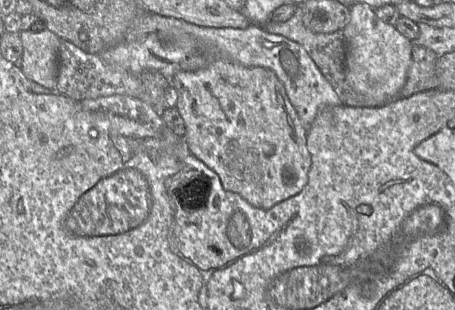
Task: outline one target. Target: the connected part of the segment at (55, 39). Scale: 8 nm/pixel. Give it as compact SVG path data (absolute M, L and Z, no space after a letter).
M46 28L40 32L21 31L21 71L27 79L55 90L61 39Z

